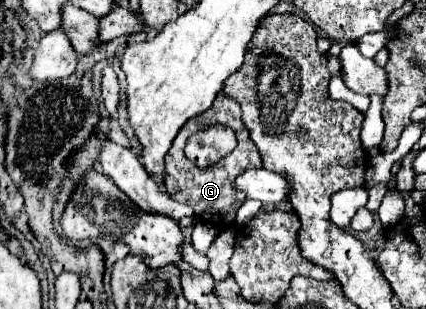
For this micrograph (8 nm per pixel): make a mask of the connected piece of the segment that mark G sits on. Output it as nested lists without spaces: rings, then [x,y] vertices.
[[[223,95],[223,97],[217,97],[217,101],[213,103],[211,109],[213,109],[213,113],[209,113],[209,111],[205,113],[205,127],[213,127],[217,123],[225,123],[227,127],[233,127],[233,131],[237,131],[237,147],[233,149],[233,153],[229,153],[225,159],[221,159],[221,163],[213,163],[213,167],[209,167],[209,169],[193,167],[193,163],[189,163],[189,159],[185,159],[183,149],[185,149],[189,135],[201,131],[199,129],[201,125],[185,125],[181,129],[181,133],[177,135],[177,139],[173,141],[169,155],[165,157],[165,187],[167,187],[167,193],[169,193],[171,199],[175,199],[179,203],[187,203],[189,207],[193,207],[195,215],[201,221],[207,221],[217,229],[229,229],[235,223],[237,209],[243,205],[243,203],[237,203],[237,201],[245,199],[243,193],[233,189],[233,179],[235,179],[237,173],[241,173],[245,169],[261,167],[261,159],[259,159],[259,153],[257,153],[257,147],[249,139],[249,131],[245,129],[243,121],[241,121],[239,105],[233,99],[229,99],[227,95]]]

